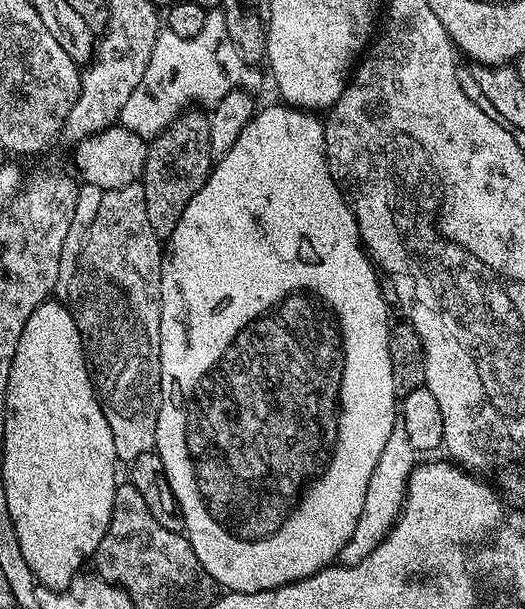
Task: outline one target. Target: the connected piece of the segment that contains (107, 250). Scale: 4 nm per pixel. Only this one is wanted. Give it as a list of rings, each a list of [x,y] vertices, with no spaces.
[[[135,183],[103,192],[100,211],[86,232],[78,269],[68,282],[68,308],[76,327],[82,332],[82,348],[94,382],[94,392],[102,404],[104,419],[112,427],[119,462],[135,461],[139,455],[155,452],[156,427],[162,406],[162,372],[160,371],[160,279],[164,245],[148,223],[144,187]]]

